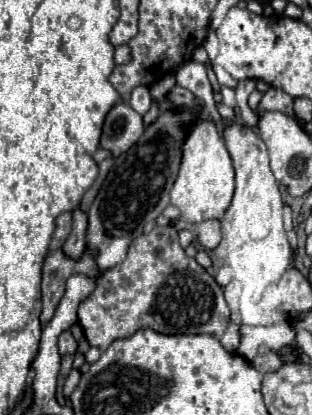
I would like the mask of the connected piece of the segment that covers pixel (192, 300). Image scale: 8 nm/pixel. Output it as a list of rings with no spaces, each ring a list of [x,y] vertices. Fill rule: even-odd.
[[[156,226],[148,234],[132,240],[126,260],[110,270],[96,266],[96,250],[86,248],[80,258],[70,258],[62,250],[48,252],[42,266],[42,326],[56,310],[56,286],[64,286],[72,274],[84,274],[96,280],[94,292],[78,306],[78,326],[84,330],[90,346],[102,352],[120,338],[130,338],[138,330],[150,328],[160,334],[198,334],[208,332],[220,338],[228,326],[228,306],[222,288],[178,244],[178,230]]]

